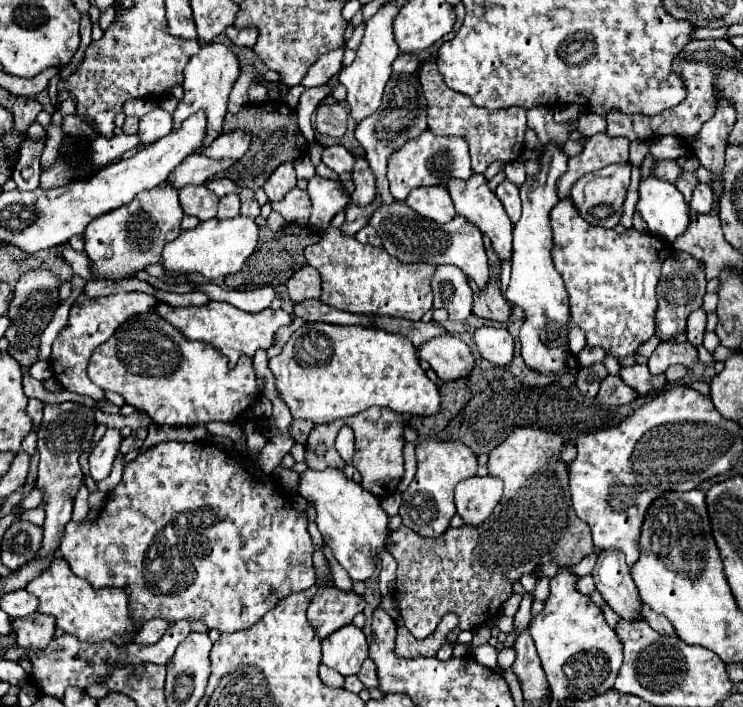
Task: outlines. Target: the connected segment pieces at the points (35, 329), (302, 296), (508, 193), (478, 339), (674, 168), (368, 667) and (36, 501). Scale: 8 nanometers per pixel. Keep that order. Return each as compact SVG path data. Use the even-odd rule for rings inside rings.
M37 270L37 272L27 272L21 276L21 280L15 286L15 298L11 300L9 306L9 320L11 326L5 332L5 338L9 340L9 354L23 366L31 366L37 362L37 348L39 348L39 336L53 318L53 312L57 308L59 300L59 284L57 278L51 272Z
M311 266L301 268L301 272L293 274L287 280L289 296L293 302L303 302L307 298L319 298L321 296L321 276Z
M503 180L497 190L495 190L497 198L501 200L501 204L505 206L505 212L509 214L511 222L515 224L521 216L521 200L519 200L519 188L515 184L511 184L509 180Z
M491 326L477 328L471 340L481 352L481 356L497 366L507 366L513 358L513 350L515 350L513 338L505 328L491 328Z
M661 160L661 164L655 166L657 176L661 176L661 180L675 184L679 180L679 176L683 174L683 170L679 168L679 164L675 160Z
M367 658L359 670L359 680L365 684L365 688L371 688L371 686L377 686L377 672L375 672L375 664L371 658Z
M34 487L27 497L22 500L20 505L23 509L30 510L39 506L39 504L42 502L42 499L43 492L37 487Z

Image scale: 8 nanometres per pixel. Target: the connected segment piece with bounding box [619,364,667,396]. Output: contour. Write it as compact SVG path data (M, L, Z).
M635 364L631 368L621 368L621 380L631 386L639 396L647 396L649 392L653 390L661 390L665 388L665 374L659 374L659 376L653 376L649 372L647 366L641 366L641 364Z

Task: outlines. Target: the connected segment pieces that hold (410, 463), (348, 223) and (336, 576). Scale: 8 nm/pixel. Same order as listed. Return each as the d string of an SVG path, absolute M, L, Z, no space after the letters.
M407 442L405 444L405 476L399 484L399 492L403 492L407 488L407 484L413 480L415 476L415 444Z
M377 198L373 200L373 204L369 204L369 206L365 206L365 208L357 208L357 206L349 206L349 208L345 208L345 222L343 222L343 226L341 226L341 232L345 234L345 236L355 236L363 226L367 226L367 220L369 220L369 216L373 214L373 210L377 208L379 204L377 204Z
M324 546L324 555L328 559L333 570L333 584L341 590L351 590L351 578L349 574L339 566L339 562L334 558L331 549L328 546Z

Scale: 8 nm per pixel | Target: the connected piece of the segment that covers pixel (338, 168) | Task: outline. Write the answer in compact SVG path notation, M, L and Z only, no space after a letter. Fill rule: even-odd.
M329 146L323 150L323 162L335 170L337 174L341 172L353 172L353 166L355 166L355 156L347 150L347 148L341 148L341 146Z

